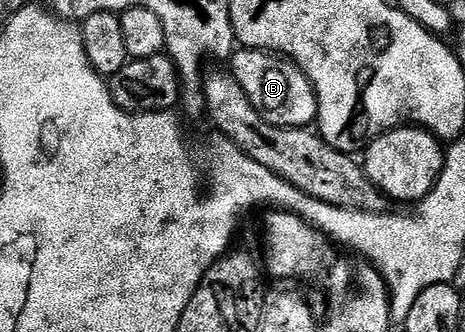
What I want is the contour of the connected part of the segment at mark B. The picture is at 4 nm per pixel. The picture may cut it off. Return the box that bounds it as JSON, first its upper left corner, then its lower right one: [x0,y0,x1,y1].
[230,47,318,128]

